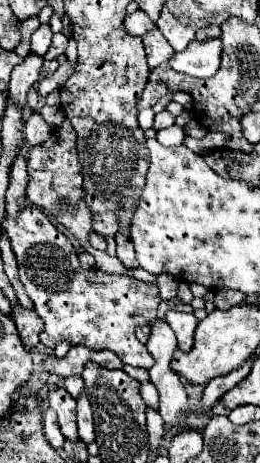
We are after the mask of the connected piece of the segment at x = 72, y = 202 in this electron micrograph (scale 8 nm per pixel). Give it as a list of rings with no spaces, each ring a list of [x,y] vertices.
[[[64,119],[64,123],[52,133],[52,137],[48,141],[44,141],[42,145],[32,147],[28,151],[28,155],[30,155],[30,159],[28,159],[28,189],[26,189],[28,203],[32,203],[32,205],[36,205],[40,209],[50,211],[52,217],[60,225],[64,225],[70,231],[70,235],[74,235],[80,241],[84,251],[88,251],[90,255],[96,257],[96,267],[100,271],[120,273],[120,275],[128,275],[128,277],[134,277],[134,279],[140,279],[140,281],[156,281],[156,275],[144,271],[142,267],[126,271],[116,257],[110,257],[108,253],[96,251],[90,245],[88,235],[92,233],[92,211],[88,211],[88,205],[84,203],[82,171],[80,171],[78,151],[76,151],[76,131],[68,123],[68,119]]]

